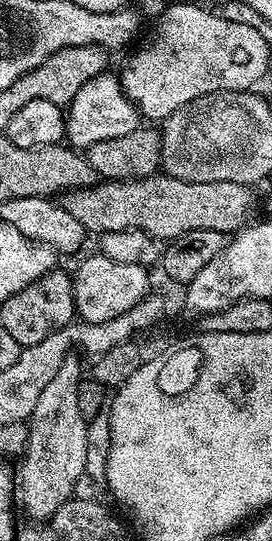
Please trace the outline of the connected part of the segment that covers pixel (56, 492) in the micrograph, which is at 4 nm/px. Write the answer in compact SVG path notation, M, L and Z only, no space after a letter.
M76 355L65 357L63 366L39 394L35 410L29 415L27 427L29 441L25 455L20 457L19 472L19 508L22 508L33 522L44 522L59 510L68 500L74 499L77 483L85 472L85 463L89 460L89 428L79 410L79 381L81 364Z

